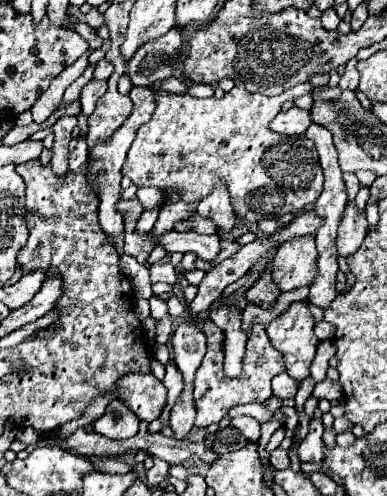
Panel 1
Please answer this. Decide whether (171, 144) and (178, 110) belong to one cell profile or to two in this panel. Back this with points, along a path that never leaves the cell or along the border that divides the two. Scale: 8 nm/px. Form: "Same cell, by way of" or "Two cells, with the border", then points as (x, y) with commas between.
Same cell, by way of (189, 127)

